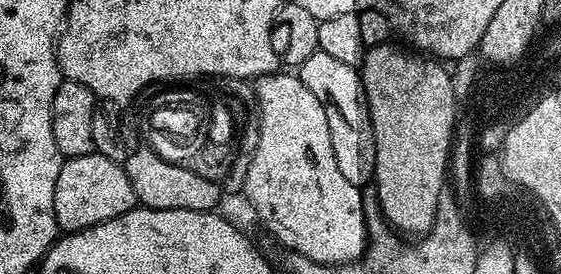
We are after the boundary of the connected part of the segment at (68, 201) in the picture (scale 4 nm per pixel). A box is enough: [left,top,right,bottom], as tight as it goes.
[55,152,137,231]

